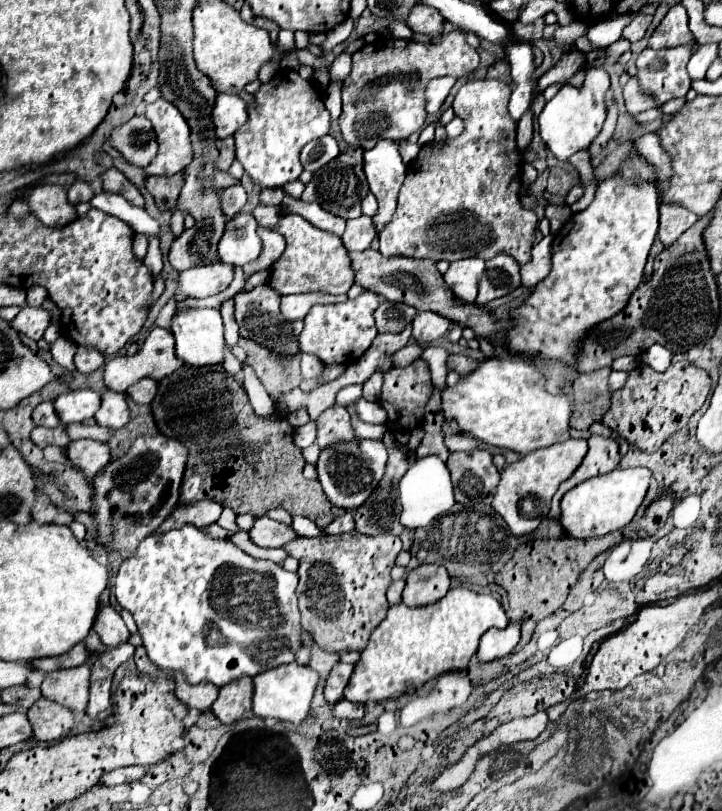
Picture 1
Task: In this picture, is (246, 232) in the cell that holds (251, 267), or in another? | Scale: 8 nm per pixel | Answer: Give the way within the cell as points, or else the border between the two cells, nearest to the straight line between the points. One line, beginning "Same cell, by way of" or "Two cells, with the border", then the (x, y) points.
Two cells, with the border (242, 267), (248, 264), (248, 262), (253, 262), (256, 258), (259, 258), (262, 253), (263, 242), (257, 233), (259, 226)

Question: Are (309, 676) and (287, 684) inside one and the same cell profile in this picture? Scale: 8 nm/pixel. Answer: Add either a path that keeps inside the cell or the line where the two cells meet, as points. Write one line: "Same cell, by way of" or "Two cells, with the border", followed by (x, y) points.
Same cell, by way of (298, 678)

